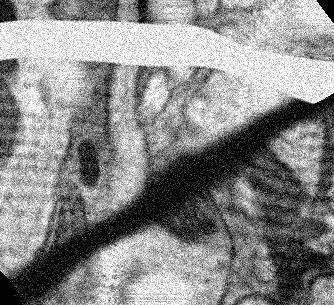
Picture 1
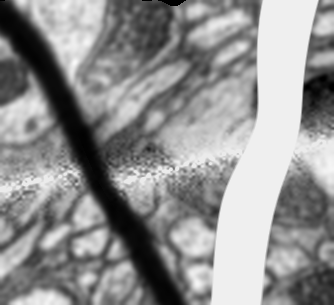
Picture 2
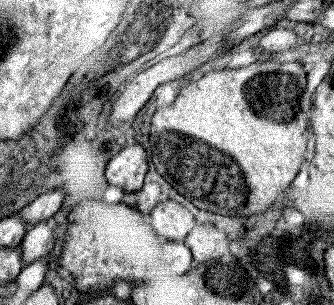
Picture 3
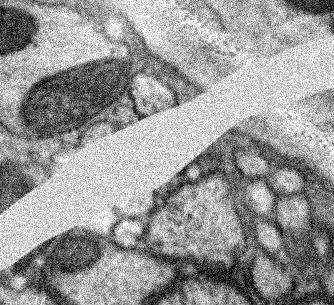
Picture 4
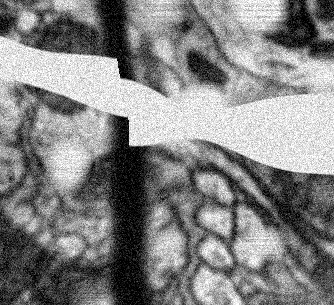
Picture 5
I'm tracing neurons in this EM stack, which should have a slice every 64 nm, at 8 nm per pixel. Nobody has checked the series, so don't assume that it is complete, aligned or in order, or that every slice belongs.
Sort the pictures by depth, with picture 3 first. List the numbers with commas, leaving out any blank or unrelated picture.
3, 4, 1, 5, 2

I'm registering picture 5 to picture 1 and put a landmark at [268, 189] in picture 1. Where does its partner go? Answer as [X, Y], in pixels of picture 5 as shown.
[68, 272]

